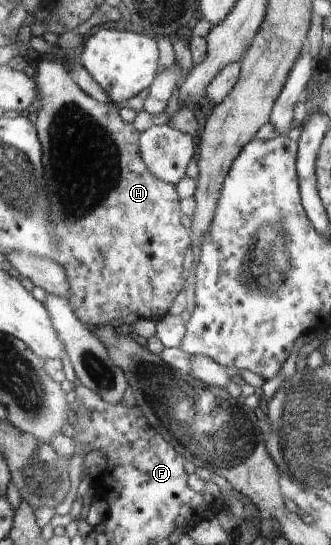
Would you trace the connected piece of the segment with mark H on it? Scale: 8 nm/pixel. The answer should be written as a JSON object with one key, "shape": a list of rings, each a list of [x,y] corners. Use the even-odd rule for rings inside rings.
{"shape":[[[41,57],[35,64],[34,78],[37,81],[40,90],[40,108],[38,118],[34,123],[37,127],[37,135],[41,140],[41,147],[44,152],[42,163],[44,167],[44,188],[48,195],[48,231],[52,233],[56,247],[52,251],[52,260],[54,260],[64,272],[66,283],[68,285],[65,296],[67,297],[76,317],[90,330],[102,325],[110,325],[113,319],[123,318],[129,313],[136,313],[138,318],[146,318],[154,322],[160,321],[169,313],[170,306],[174,303],[176,296],[182,291],[184,281],[182,281],[182,261],[184,261],[184,251],[186,245],[190,245],[190,233],[184,229],[183,223],[180,223],[180,199],[176,195],[174,185],[166,183],[154,175],[138,153],[138,131],[132,124],[126,123],[119,114],[120,106],[115,102],[108,101],[100,103],[92,99],[87,93],[84,93],[80,86],[71,76],[70,65],[57,60],[47,60]]]}

